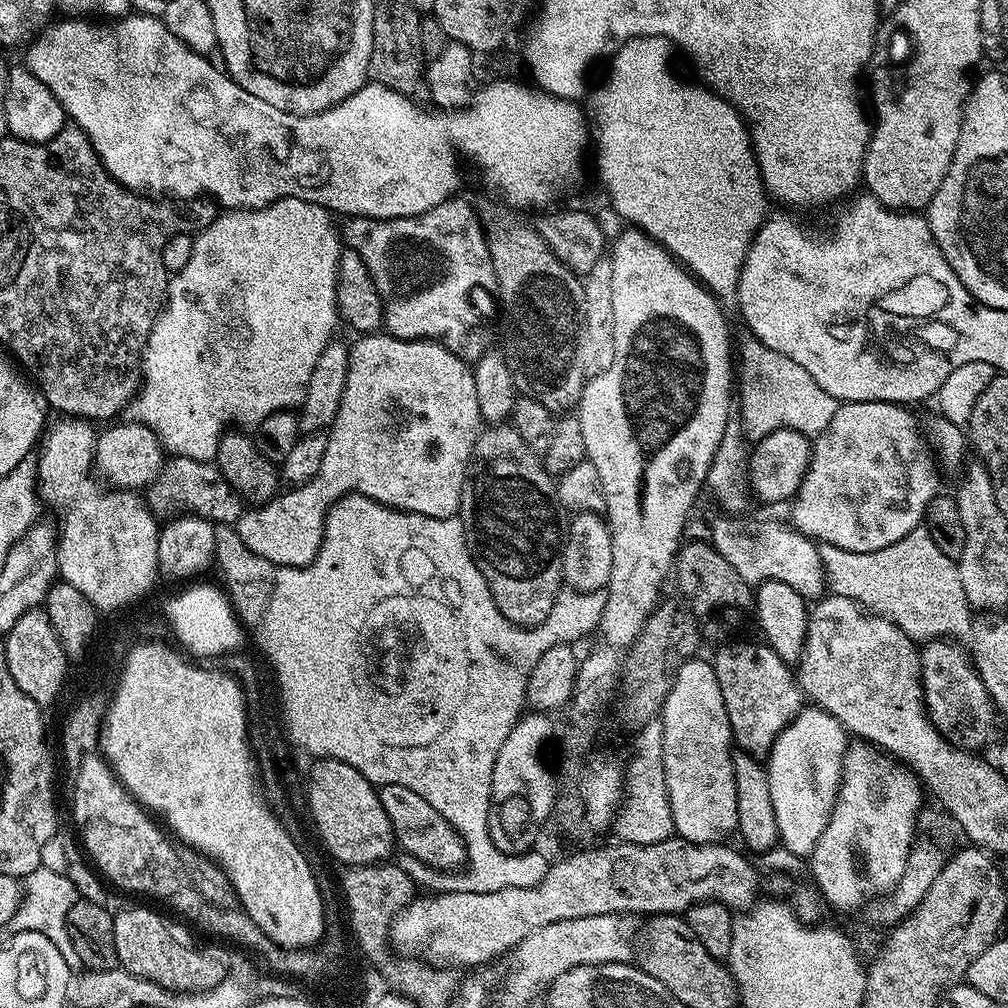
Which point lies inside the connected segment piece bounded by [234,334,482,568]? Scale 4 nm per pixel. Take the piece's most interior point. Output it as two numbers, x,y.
409,418

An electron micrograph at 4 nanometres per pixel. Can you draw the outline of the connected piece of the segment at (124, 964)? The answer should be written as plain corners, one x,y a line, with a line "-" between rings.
124,908
113,915
112,921
118,965
130,974
149,979
174,992
210,991
226,979
223,962
207,956
196,945
195,938
188,933
187,923
175,924
152,908

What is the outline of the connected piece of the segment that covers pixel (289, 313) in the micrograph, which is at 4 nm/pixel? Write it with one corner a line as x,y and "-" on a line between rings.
282,197
264,208
228,210
217,215
215,222
204,231
195,233
194,250
190,258
168,281
168,295
160,317
152,327
152,333
144,344
142,357
142,383
136,399
128,405
126,416
129,421
144,424
160,439
169,453
195,460
215,461
220,439
229,426
255,426
262,418
275,412
292,410
299,405
306,386
310,382
310,370
318,363
322,350
333,340
332,332
338,325
336,311
336,275
342,251
342,236
332,225
333,217
328,209
306,202
302,198

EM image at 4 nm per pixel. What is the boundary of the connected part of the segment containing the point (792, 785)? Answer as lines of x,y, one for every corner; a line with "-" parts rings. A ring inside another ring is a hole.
815,706
801,707
794,719
776,736
766,757
768,781
770,782
770,798
774,801
774,818
778,821
779,843
793,857
811,857
814,846
818,846
818,838
822,838
822,830
830,822
830,814
836,805
836,795
840,789
840,775
844,769
844,752
850,743
849,733
831,716

